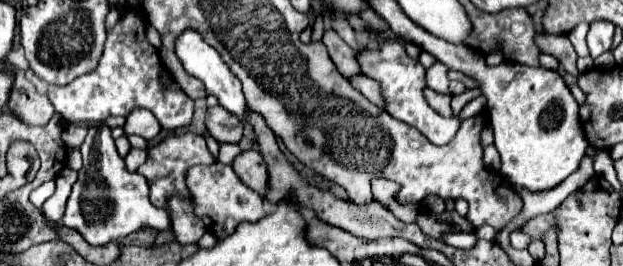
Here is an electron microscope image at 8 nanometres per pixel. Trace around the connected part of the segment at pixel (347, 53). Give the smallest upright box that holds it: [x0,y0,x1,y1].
[324,28,360,80]

